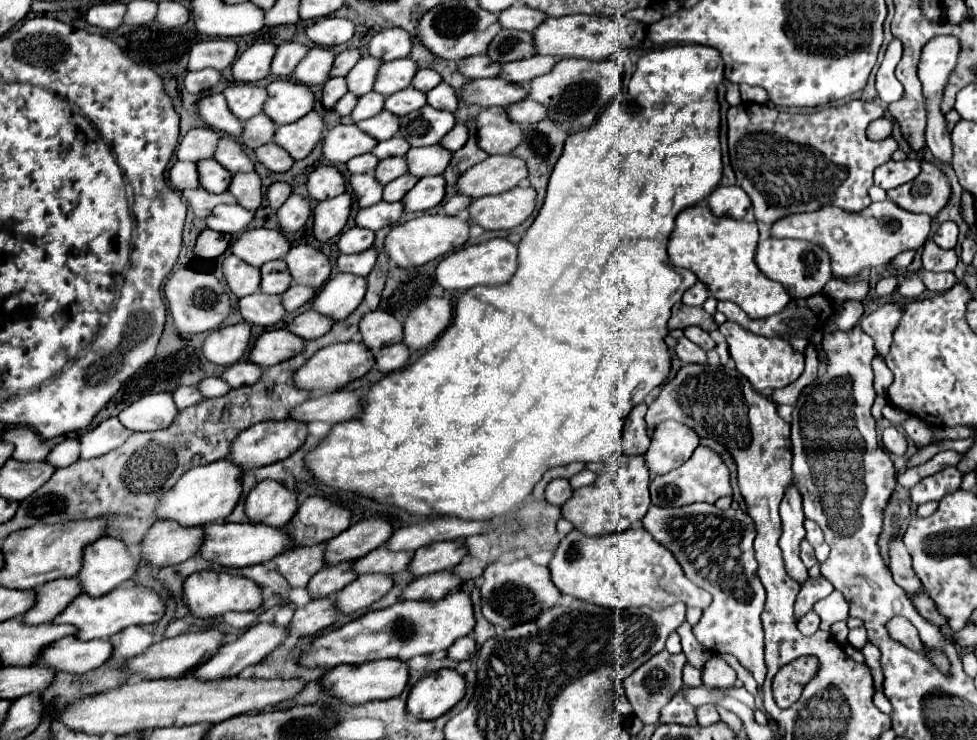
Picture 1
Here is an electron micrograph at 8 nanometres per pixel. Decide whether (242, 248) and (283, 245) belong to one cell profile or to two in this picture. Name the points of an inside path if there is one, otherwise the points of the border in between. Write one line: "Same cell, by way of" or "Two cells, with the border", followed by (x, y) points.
Same cell, by way of (270, 254)

